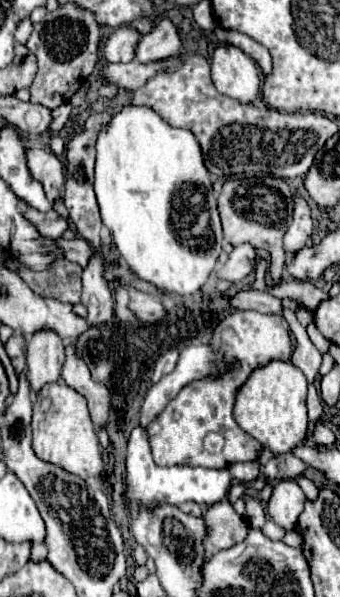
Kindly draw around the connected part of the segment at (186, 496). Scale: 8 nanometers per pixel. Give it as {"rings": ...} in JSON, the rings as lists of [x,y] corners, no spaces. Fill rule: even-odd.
{"rings":[[[138,424],[130,432],[130,438],[128,438],[126,490],[124,490],[128,508],[144,508],[144,510],[152,512],[164,502],[172,504],[172,506],[180,506],[184,502],[196,502],[200,506],[210,506],[210,504],[226,498],[228,488],[232,484],[232,476],[226,468],[214,470],[214,468],[200,468],[200,466],[172,466],[172,468],[156,466],[156,462],[152,460],[150,444],[146,442],[148,440],[146,436],[148,436],[146,428]]]}

